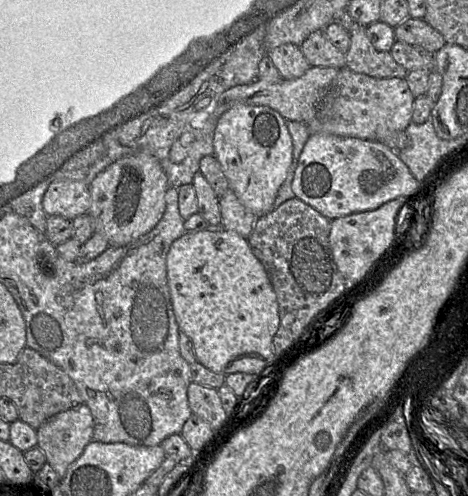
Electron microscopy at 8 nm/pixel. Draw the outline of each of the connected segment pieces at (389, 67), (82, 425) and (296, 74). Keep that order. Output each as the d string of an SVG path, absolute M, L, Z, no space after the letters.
M360 24L350 32L350 48L345 54L346 68L373 78L406 78L408 71L399 65L390 52L378 51Z
M84 403L60 412L44 422L37 430L37 447L45 457L46 462L56 471L60 478L66 474L68 467L78 459L85 447L93 441L94 422L91 411Z
M284 44L267 52L276 69L284 80L294 80L303 76L311 65L300 47Z

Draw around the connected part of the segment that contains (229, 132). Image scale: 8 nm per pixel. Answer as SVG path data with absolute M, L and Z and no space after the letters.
M236 104L219 118L213 147L230 190L241 203L257 217L271 212L293 156L292 138L281 114L267 106Z

